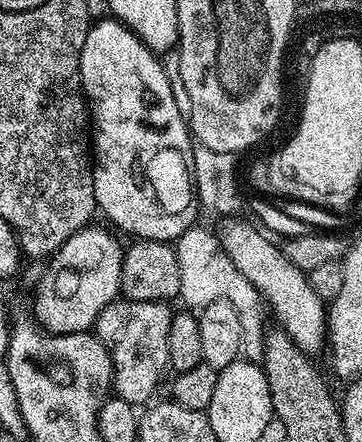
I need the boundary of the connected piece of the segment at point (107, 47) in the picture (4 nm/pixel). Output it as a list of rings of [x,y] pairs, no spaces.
[[[104,16],[85,36],[79,75],[93,127],[98,213],[136,239],[174,243],[196,225],[197,195],[191,164],[193,135],[173,100],[166,65],[129,27]]]

